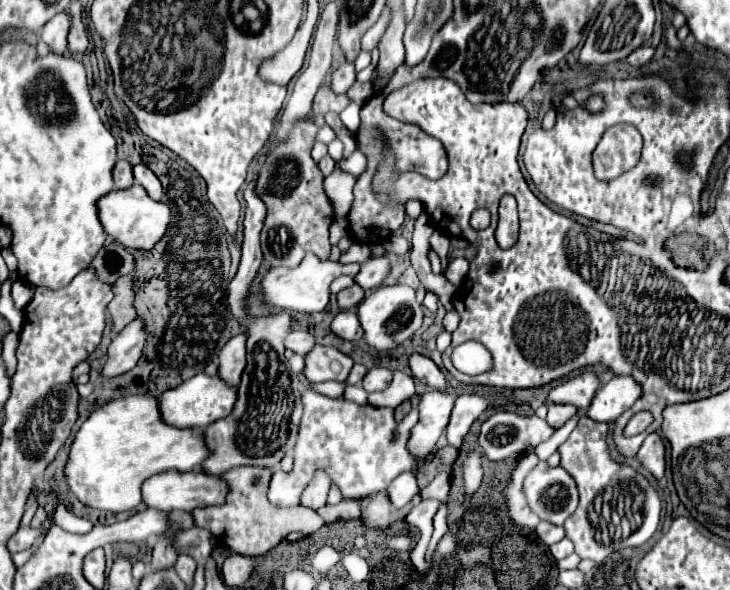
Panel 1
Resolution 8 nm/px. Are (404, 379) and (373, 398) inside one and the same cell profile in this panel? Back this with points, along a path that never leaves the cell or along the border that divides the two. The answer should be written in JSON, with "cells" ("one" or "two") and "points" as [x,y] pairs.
{"cells":"one","points":[[378,398]]}

